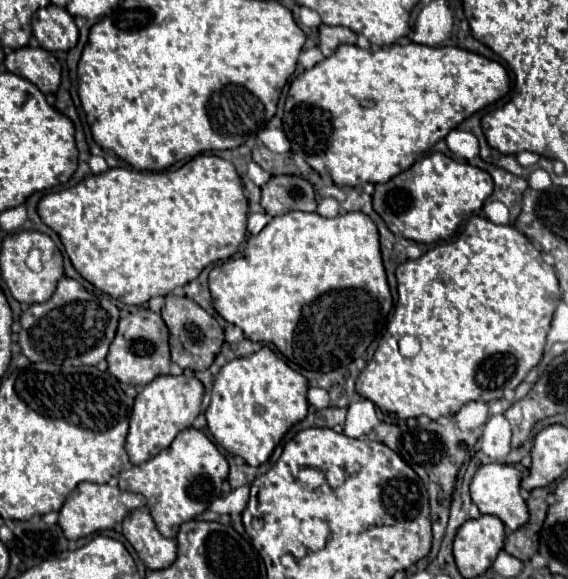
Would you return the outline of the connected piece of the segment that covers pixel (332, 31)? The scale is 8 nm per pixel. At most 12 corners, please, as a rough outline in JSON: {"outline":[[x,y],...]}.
{"outline":[[320,25],[318,47],[330,57],[340,45],[356,43],[348,27]]}

